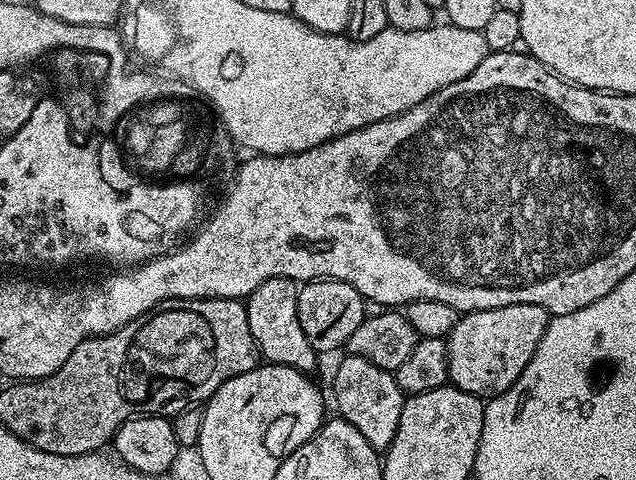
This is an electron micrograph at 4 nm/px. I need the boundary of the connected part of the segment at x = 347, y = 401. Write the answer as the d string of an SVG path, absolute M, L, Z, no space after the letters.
M344 357L344 362L335 370L335 406L338 417L344 418L369 444L377 451L385 452L389 444L393 444L393 436L397 436L397 424L401 424L401 408L405 401L403 389L397 384L394 373L377 368L377 364L369 364L364 358Z

